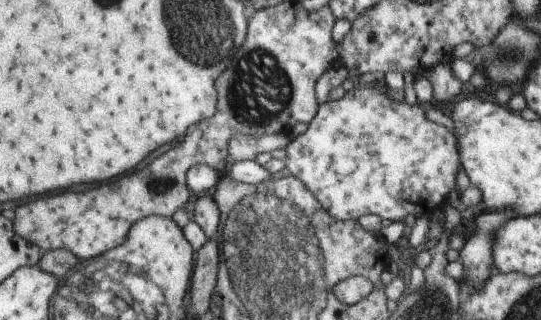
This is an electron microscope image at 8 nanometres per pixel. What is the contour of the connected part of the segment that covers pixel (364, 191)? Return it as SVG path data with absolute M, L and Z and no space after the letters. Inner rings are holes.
M382 83L361 84L339 100L328 100L319 106L318 114L307 130L296 138L291 137L285 147L285 167L305 183L318 202L338 220L358 221L366 214L377 214L382 220L403 223L409 214L429 219L436 210L441 211L446 206L442 200L451 192L452 186L458 190L454 176L460 166L456 138L443 125L429 120L426 112L419 105L390 100L387 87Z

